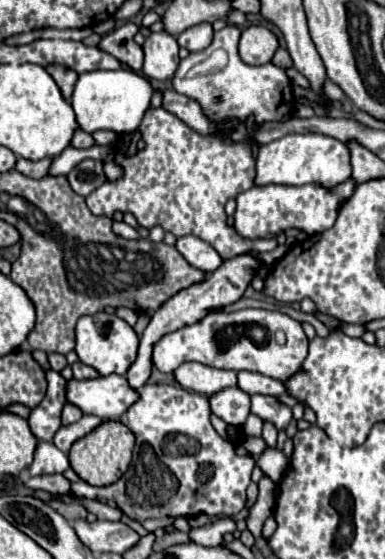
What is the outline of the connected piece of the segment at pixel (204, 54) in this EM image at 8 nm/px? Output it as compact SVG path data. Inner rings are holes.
M227 25L225 29L217 31L213 37L213 43L199 51L199 53L191 53L187 59L183 59L179 63L179 69L173 77L173 89L189 99L195 99L201 109L205 111L205 117L209 121L221 123L221 121L235 121L237 123L245 123L247 117L253 117L257 125L267 123L267 121L287 121L293 117L295 111L295 101L293 101L293 85L289 81L289 77L285 75L283 69L277 69L273 63L267 65L259 65L259 67L251 67L245 65L237 53L237 43L239 43L239 33L235 25ZM215 49L225 49L229 53L229 63L217 71L217 73L207 73L207 75L197 75L195 81L187 81L187 71L207 59Z

